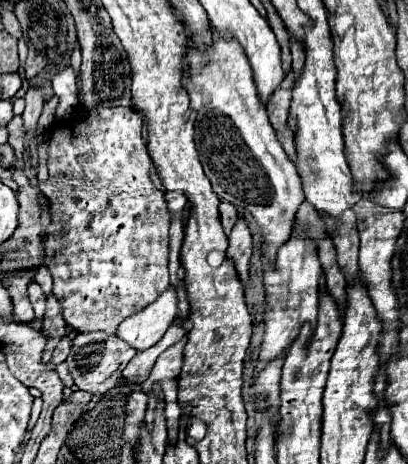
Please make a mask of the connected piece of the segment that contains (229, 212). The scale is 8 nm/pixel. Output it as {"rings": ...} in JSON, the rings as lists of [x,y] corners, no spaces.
{"rings":[[[222,201],[222,203],[220,203],[220,221],[222,221],[224,233],[230,233],[232,225],[236,223],[236,217],[238,217],[236,207],[230,205],[230,203],[226,203],[226,201]]]}

